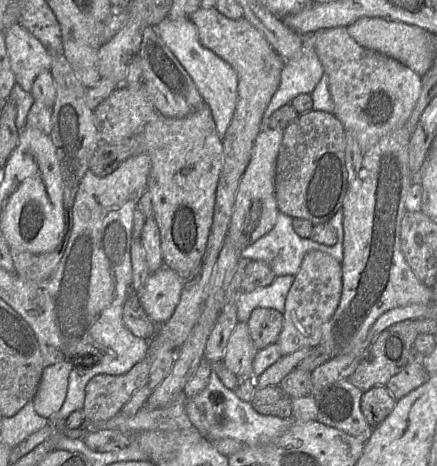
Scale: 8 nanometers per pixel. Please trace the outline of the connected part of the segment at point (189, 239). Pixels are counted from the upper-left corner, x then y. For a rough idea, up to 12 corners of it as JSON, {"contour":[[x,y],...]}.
{"contour":[[206,103],[157,115],[89,170],[145,154],[163,266],[184,280],[206,252],[223,139]]}

